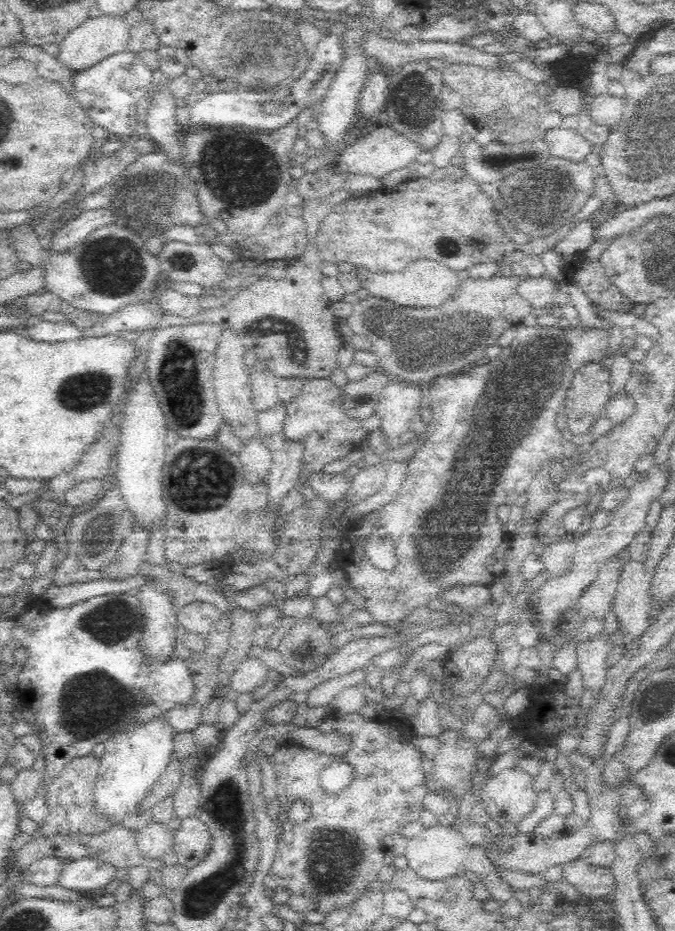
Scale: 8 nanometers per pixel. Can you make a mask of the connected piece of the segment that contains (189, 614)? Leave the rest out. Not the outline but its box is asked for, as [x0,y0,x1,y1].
[176,601,220,636]

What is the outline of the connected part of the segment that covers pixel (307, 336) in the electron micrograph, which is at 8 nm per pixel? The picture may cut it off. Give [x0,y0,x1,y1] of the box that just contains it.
[192,237,344,380]

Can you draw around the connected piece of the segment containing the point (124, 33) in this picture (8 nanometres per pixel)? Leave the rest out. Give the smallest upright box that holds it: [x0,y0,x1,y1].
[55,15,130,72]

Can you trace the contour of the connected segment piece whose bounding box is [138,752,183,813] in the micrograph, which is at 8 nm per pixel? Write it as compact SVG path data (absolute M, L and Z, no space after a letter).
M172 752L172 758L170 758L166 770L162 772L162 776L158 778L158 781L154 784L154 787L148 793L148 796L144 798L138 813L150 812L150 810L164 800L166 796L172 796L175 793L176 788L180 785L182 772L180 758L175 752Z

